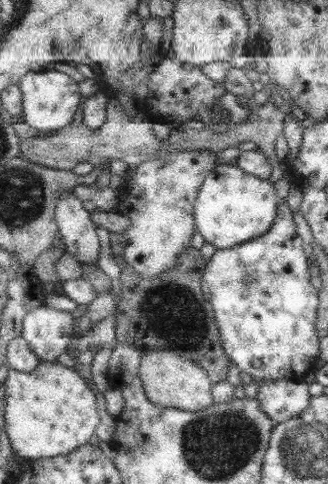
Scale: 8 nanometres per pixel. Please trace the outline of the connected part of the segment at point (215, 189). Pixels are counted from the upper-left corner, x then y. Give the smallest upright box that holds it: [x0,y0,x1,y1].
[195,164,278,249]

